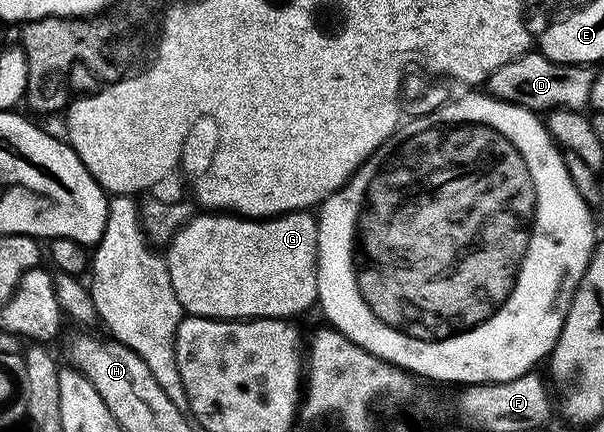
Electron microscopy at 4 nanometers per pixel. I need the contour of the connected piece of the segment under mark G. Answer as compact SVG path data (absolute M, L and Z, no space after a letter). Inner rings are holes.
M289 211L286 215L275 215L273 219L244 219L241 215L231 215L229 213L201 213L195 214L186 222L183 227L170 240L168 246L164 251L164 258L166 261L166 268L168 269L168 277L172 277L172 289L176 289L176 297L180 301L183 312L186 315L199 315L205 319L237 319L239 321L244 319L290 319L291 317L298 317L301 311L306 311L310 306L315 306L318 303L318 221L317 218L310 211Z

